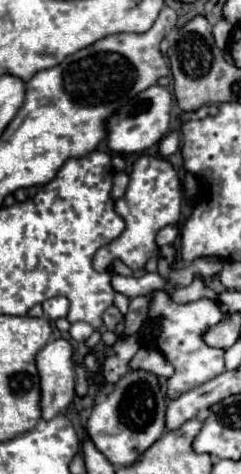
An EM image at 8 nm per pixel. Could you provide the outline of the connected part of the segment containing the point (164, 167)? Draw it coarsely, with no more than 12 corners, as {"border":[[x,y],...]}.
{"border":[[138,157],[116,211],[126,229],[94,255],[142,269],[156,233],[180,219],[182,181],[168,159]]}

